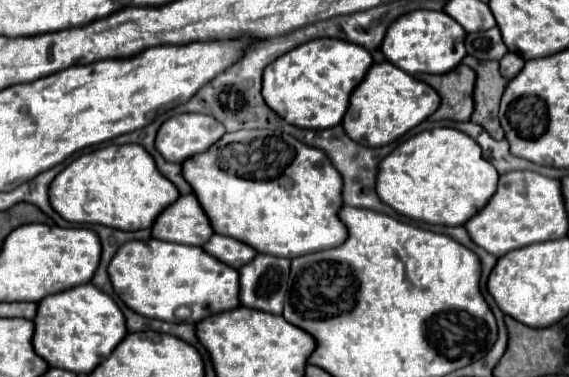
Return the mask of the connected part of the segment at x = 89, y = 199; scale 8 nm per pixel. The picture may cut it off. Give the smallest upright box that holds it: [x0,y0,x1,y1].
[49,144,177,230]

